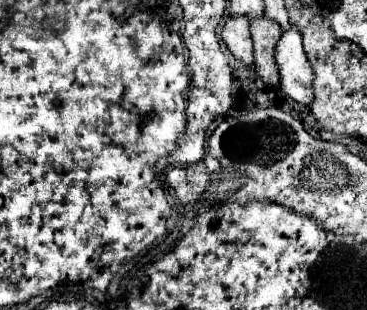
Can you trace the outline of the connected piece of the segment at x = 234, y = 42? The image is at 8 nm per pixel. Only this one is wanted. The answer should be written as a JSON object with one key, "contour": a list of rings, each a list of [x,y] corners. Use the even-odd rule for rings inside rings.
{"contour":[[[228,16],[226,24],[222,28],[222,40],[228,46],[228,50],[244,64],[252,66],[254,56],[252,56],[252,40],[250,40],[250,30],[248,30],[248,18],[246,16]]]}

